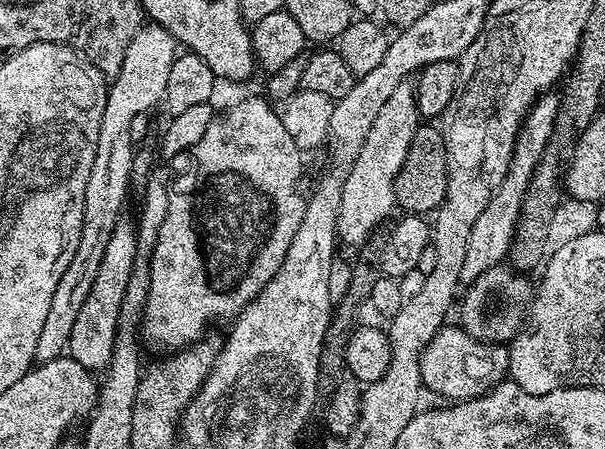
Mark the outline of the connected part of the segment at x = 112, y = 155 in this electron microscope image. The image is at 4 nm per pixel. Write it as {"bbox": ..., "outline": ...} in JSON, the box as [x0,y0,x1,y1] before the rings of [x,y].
{"bbox":[35,21,179,363],"outline":[[[152,21],[146,22],[131,37],[131,45],[127,45],[127,57],[123,57],[123,69],[108,84],[107,105],[103,109],[103,121],[99,121],[99,141],[95,145],[95,162],[91,165],[91,177],[87,180],[87,194],[83,197],[83,233],[79,237],[79,249],[75,249],[75,257],[71,257],[71,265],[59,277],[59,285],[55,285],[55,297],[51,297],[51,309],[47,309],[47,318],[43,320],[43,333],[39,333],[39,345],[35,345],[36,362],[46,363],[66,354],[71,337],[71,329],[75,325],[75,317],[87,301],[87,293],[91,293],[91,284],[95,282],[95,273],[103,261],[103,253],[107,253],[107,245],[111,245],[111,237],[115,233],[118,221],[123,218],[121,211],[125,207],[125,198],[131,195],[131,169],[135,152],[135,144],[131,139],[131,124],[140,114],[149,115],[152,107],[162,102],[167,89],[167,76],[171,74],[171,65],[177,60],[179,44],[167,29]]]}

